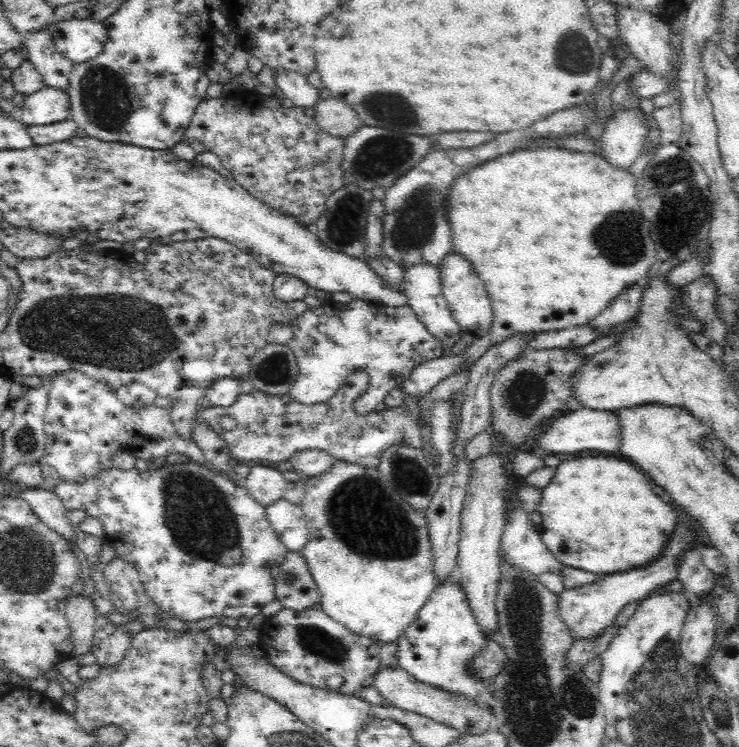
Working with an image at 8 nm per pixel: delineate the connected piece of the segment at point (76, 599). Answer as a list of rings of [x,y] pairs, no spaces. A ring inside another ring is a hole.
[[[76,594],[67,598],[66,617],[70,621],[73,636],[72,656],[80,657],[88,653],[94,636],[94,627],[100,624],[101,616],[97,612],[91,596]]]

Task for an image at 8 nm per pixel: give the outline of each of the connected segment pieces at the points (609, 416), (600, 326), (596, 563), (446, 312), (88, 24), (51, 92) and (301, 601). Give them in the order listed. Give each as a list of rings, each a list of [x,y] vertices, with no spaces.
[[[580,408],[580,410],[569,410],[561,417],[552,420],[542,432],[538,432],[538,446],[541,451],[548,454],[574,454],[582,450],[598,450],[606,454],[618,452],[621,443],[620,417],[614,411],[592,410],[592,408]]]
[[[638,280],[632,286],[626,286],[604,310],[600,311],[588,323],[600,333],[608,333],[610,328],[624,324],[628,318],[637,316],[643,297],[644,281]]]
[[[604,456],[562,460],[557,466],[556,476],[541,492],[537,510],[543,516],[543,523],[539,526],[542,542],[557,560],[564,567],[577,568],[602,576],[628,572],[659,559],[676,524],[684,519],[681,512],[674,512],[670,504],[662,502],[662,498],[650,490],[650,484],[642,472],[638,472],[628,462]]]
[[[416,262],[410,268],[405,269],[403,275],[404,293],[407,296],[407,304],[417,314],[420,322],[426,326],[428,332],[444,345],[444,351],[448,352],[458,340],[460,340],[460,327],[452,319],[452,313],[448,303],[444,299],[441,285],[441,274],[438,266],[432,266],[427,262]]]
[[[92,19],[52,22],[47,29],[57,50],[74,65],[98,56],[108,40],[104,23]]]
[[[46,84],[40,90],[26,95],[21,108],[21,121],[27,127],[59,123],[71,116],[68,93]]]
[[[288,552],[280,565],[270,566],[276,598],[283,608],[304,611],[319,602],[316,583],[300,552]]]

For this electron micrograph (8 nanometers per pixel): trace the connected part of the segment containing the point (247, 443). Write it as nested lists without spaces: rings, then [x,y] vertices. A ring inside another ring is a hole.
[[[352,372],[332,399],[307,406],[295,402],[288,393],[266,394],[252,388],[249,393],[240,393],[230,407],[200,408],[195,423],[204,423],[220,436],[224,447],[228,447],[230,458],[244,460],[269,460],[287,462],[287,460],[305,450],[322,450],[338,461],[358,464],[361,467],[379,470],[383,452],[394,445],[404,445],[421,450],[426,444],[420,434],[422,424],[430,423],[432,406],[440,402],[451,401],[451,396],[462,389],[469,374],[453,374],[436,384],[428,395],[414,401],[414,410],[404,404],[387,408],[382,412],[368,416],[356,414],[353,406],[358,403],[360,394],[369,386],[369,377],[364,372]],[[412,413],[416,416],[412,417]],[[230,416],[236,419],[235,429],[228,431],[218,426],[218,417]]]

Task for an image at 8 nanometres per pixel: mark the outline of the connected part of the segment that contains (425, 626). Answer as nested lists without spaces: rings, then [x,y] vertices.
[[[458,582],[437,585],[428,602],[420,609],[414,624],[397,640],[399,666],[416,680],[443,688],[448,692],[467,694],[468,698],[489,706],[492,695],[488,682],[470,677],[466,662],[486,644],[486,635],[476,625],[473,613],[468,609],[466,595]]]

